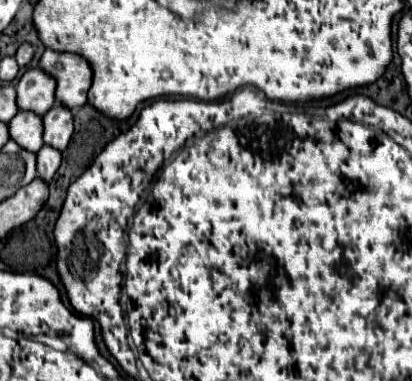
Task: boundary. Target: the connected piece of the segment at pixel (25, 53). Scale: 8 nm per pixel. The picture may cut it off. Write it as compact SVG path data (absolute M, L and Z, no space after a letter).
M22 43L22 45L18 47L18 51L16 51L16 61L18 61L18 65L28 65L28 63L32 61L32 57L34 57L34 47L32 47L30 43Z

